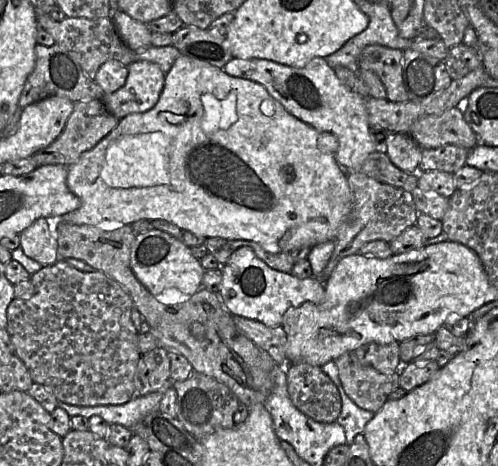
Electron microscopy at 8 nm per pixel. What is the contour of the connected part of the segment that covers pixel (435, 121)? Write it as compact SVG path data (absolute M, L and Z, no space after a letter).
M452 107L438 115L430 115L416 121L407 133L422 149L434 149L456 145L473 149L479 138L458 107Z

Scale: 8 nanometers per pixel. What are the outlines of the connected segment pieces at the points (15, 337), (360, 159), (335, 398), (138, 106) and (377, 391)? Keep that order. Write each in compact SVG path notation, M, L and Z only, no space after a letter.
M63 259L43 266L30 276L35 293L30 299L15 298L7 309L7 327L14 354L27 367L33 383L48 388L58 401L75 406L122 405L136 394L135 374L140 352L132 320L134 303L114 279L102 272L82 272Z
M233 58L223 67L223 71L232 77L261 84L291 115L320 133L335 136L338 148L334 156L345 171L357 171L376 151L367 118L366 99L339 80L325 58L312 58L303 68L267 59Z
M290 364L287 389L293 405L305 416L321 423L336 422L342 409L341 395L320 366Z
M134 61L128 66L125 84L113 93L102 96L106 108L118 119L143 113L158 102L164 88L165 73L149 61Z
M346 352L335 360L346 395L360 408L376 413L399 387L399 374L381 373L362 365L354 352Z

